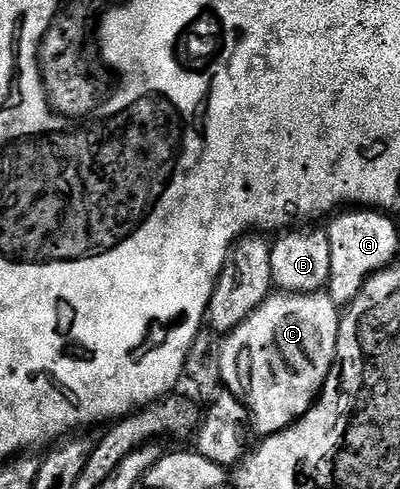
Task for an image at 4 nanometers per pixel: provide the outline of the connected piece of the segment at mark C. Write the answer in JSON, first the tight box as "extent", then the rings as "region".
{"extent":[220,293,340,435],"region":[[[271,293],[269,298],[245,318],[234,329],[234,333],[225,335],[221,343],[220,368],[225,389],[231,394],[241,396],[250,407],[250,417],[255,431],[259,435],[279,434],[292,423],[302,418],[314,406],[334,367],[336,344],[338,343],[338,324],[340,308],[330,299],[329,293],[284,294]]]}

